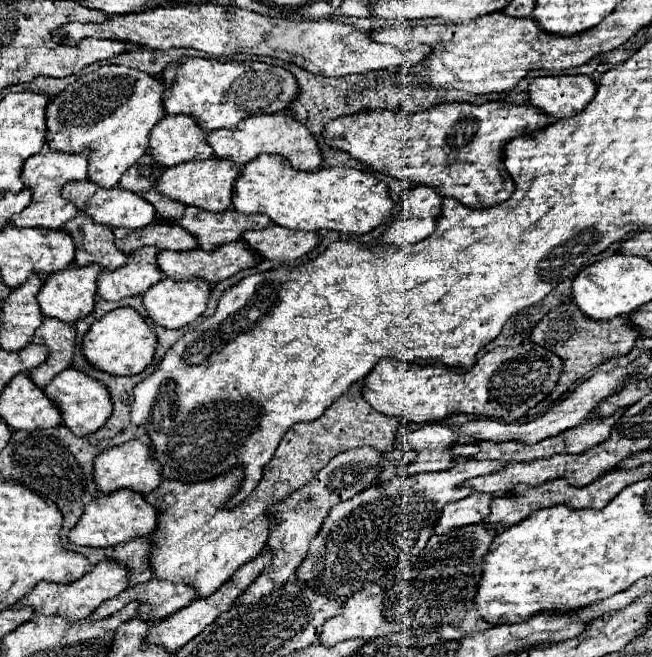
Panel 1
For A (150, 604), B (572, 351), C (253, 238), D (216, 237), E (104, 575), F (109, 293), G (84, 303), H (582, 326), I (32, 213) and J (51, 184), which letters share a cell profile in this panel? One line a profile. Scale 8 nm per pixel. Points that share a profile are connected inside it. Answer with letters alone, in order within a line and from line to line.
A
B H
C
D
E
F
G
I J

